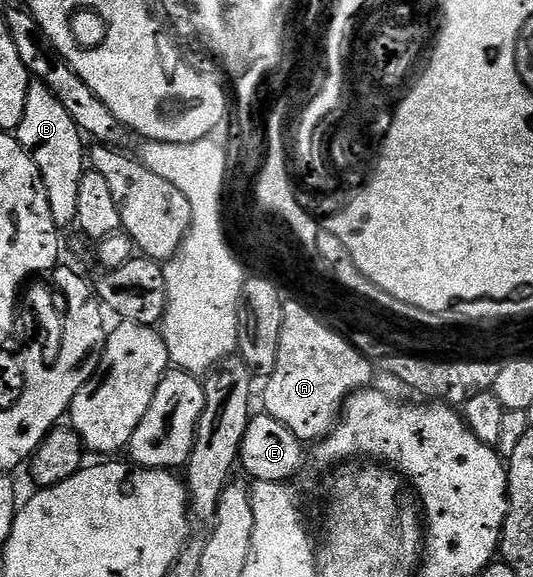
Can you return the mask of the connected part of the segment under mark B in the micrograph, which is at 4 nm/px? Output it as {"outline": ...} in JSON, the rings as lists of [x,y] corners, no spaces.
{"outline":[[[32,81],[28,85],[25,116],[21,116],[17,137],[30,154],[33,164],[37,164],[37,172],[41,172],[56,226],[70,227],[77,216],[77,195],[85,173],[85,138],[80,134],[77,124],[73,124],[73,116],[65,112],[61,100],[57,100],[57,96],[53,96],[45,84]]]}

